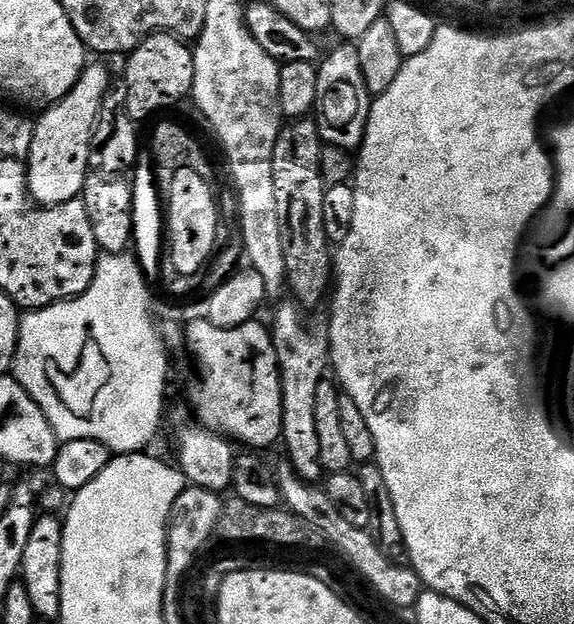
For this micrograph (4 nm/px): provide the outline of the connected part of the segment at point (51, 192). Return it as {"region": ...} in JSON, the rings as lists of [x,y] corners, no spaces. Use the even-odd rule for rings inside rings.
{"region":[[[95,62],[88,63],[81,78],[55,104],[44,107],[34,121],[33,142],[27,155],[27,190],[36,205],[52,208],[83,195],[83,187],[91,168],[91,139],[103,105],[103,98],[113,87],[111,76]]]}

